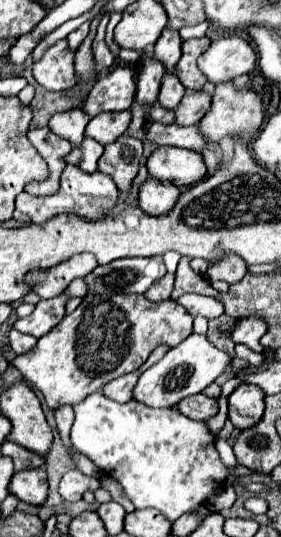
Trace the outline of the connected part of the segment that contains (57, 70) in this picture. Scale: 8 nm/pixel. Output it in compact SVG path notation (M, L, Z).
M66 39L52 45L44 57L34 63L34 79L48 91L68 91L76 85L74 51L68 49Z

